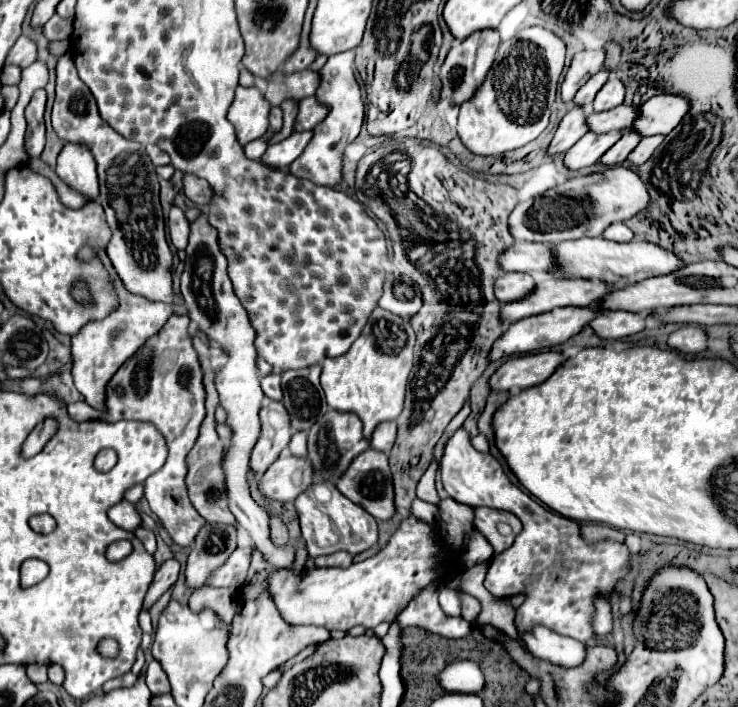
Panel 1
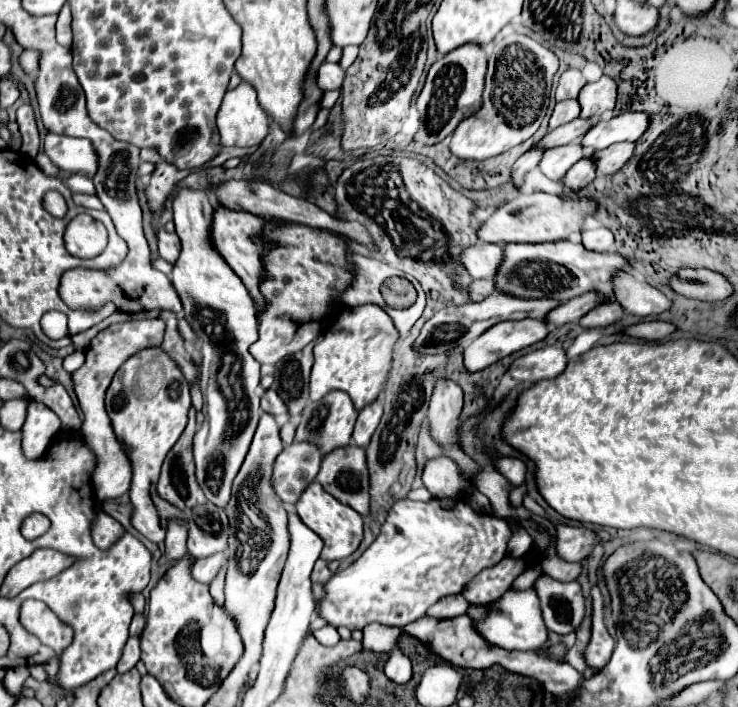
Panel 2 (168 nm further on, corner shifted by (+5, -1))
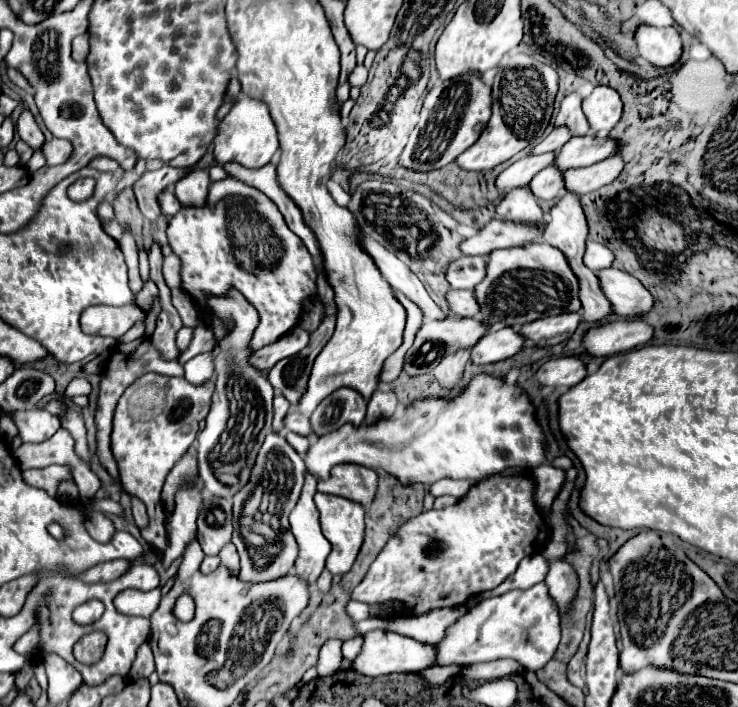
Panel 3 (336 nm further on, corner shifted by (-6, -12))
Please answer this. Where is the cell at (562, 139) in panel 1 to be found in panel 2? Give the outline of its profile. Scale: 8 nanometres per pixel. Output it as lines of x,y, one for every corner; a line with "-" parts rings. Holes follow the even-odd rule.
531,149
529,153
521,155
521,157
513,163
513,167
511,167
511,181
513,181
513,185
515,185
517,189
523,187
523,175
525,175
527,171
531,171
531,169
537,167
537,161
541,161
541,153
543,153
541,149

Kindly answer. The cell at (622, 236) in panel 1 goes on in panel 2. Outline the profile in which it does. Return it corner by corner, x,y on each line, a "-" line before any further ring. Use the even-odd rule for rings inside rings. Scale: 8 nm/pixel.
595,227
595,229
587,229
581,233
583,235
583,245
589,251
597,251
597,253
607,253
613,249
613,233
607,227

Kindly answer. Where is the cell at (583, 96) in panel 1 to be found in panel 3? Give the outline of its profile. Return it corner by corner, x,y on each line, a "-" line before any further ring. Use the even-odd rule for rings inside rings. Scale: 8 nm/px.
554,128
530,154
556,152
556,148
562,148
570,138
572,138
572,132
568,132
568,128

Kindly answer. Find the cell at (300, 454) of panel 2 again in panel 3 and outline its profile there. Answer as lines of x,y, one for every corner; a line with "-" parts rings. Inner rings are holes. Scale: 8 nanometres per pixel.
476,376
470,386
466,386
454,400
422,400
414,402
402,418
388,418
380,420
372,426
352,426
344,424
336,432
330,432
328,436
318,438
316,444
312,444
304,456
306,472
316,476
318,480
326,480
330,474
330,468
334,464
352,462
362,464
368,468
382,468
390,474
394,474
402,484
420,482
424,486
434,484
440,478
486,478
492,474
498,474
504,468
510,466
522,466
522,468
534,468
544,462
544,450
542,450
542,430
534,418
534,408
528,400
528,396
518,386
506,386
504,380
492,378
492,376

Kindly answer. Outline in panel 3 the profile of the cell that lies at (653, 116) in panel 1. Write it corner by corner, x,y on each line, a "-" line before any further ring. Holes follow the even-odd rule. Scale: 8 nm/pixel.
574,136
570,142
566,142
558,150
556,166
560,170
590,166
590,164
596,164
610,156
616,156
618,152
620,152
620,144
616,144
616,140
612,140
610,136
604,136
604,138

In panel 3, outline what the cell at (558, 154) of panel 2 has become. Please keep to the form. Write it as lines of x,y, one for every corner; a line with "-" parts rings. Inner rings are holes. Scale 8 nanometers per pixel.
554,164
540,170
530,182
534,196
542,198
542,200
558,198
564,192
564,176
562,174
564,172
560,172
560,168
554,168

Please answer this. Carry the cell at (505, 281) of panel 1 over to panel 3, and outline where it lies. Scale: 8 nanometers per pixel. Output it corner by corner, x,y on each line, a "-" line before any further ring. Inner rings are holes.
450,290
448,306
456,316
462,316
462,318
476,316
480,312
480,304
476,304
476,296
472,290

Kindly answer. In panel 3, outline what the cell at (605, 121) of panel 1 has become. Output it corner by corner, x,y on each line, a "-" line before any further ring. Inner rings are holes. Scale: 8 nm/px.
556,152
524,156
522,160
514,162
510,168
506,168
506,170
496,178
496,186
498,186
500,190
506,190
506,188
516,188
516,186
530,184
532,176
536,176
536,172
540,172
542,168
546,168
546,166
552,164
552,156
556,156

